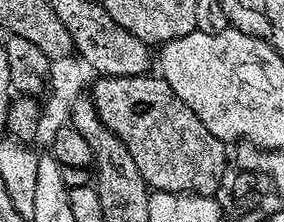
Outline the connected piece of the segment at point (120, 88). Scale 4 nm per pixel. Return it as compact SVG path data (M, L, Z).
M154 74L138 77L101 76L92 82L90 87L92 87L90 100L95 105L100 122L106 124L126 144L149 189L208 197L215 197L218 194L217 191L226 174L226 166L228 162L230 164L230 156L226 154L227 145L207 130L200 118L182 98L178 97L165 79Z

